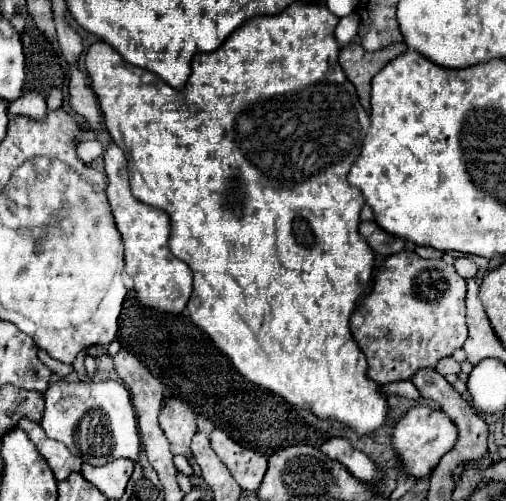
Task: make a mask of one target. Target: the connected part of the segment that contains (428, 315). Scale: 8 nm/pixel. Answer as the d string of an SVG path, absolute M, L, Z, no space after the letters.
M406 250L388 256L374 274L372 292L356 306L350 316L350 332L364 352L368 362L368 376L376 384L388 384L398 380L410 380L414 372L422 368L436 368L440 358L452 356L456 348L466 340L466 280L460 278L454 266L444 260L424 260L416 252Z

